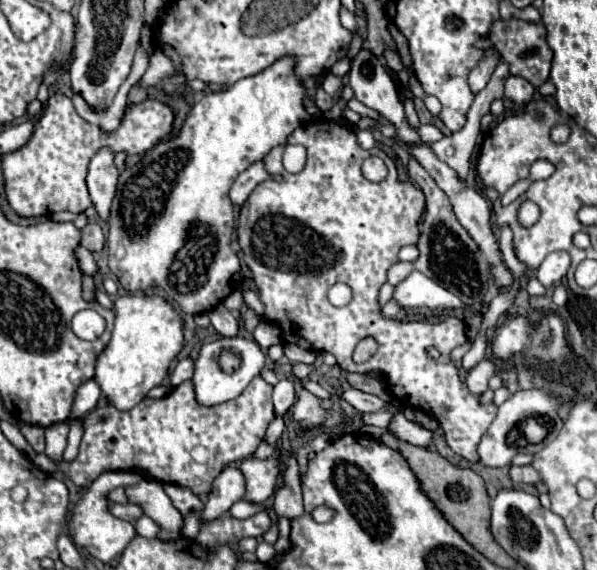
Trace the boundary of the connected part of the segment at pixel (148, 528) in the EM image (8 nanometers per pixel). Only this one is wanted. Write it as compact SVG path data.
M141 516L141 518L137 520L135 528L137 528L137 532L139 532L141 536L145 536L145 538L155 538L157 532L159 532L159 526L157 526L151 518L147 518L147 516Z

